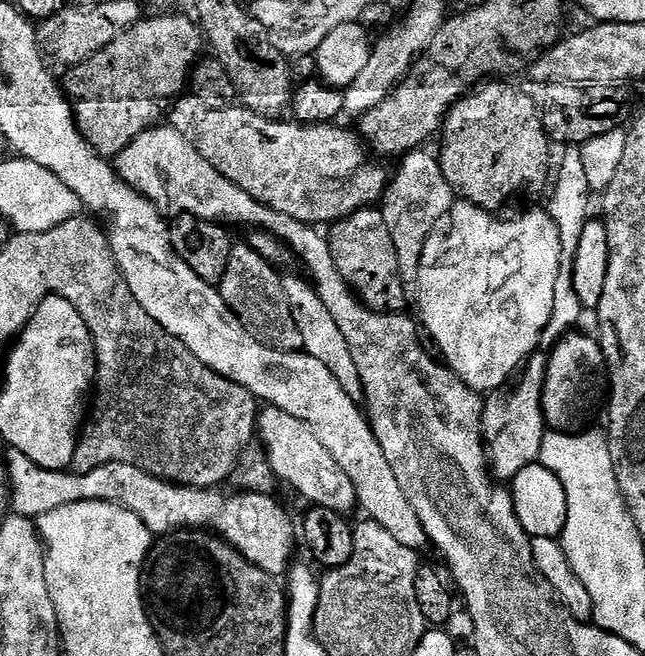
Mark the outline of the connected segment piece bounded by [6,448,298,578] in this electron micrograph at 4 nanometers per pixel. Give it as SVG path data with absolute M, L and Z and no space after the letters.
M8 448L6 454L10 508L20 518L38 518L74 502L110 502L120 504L130 510L130 514L138 514L153 537L185 530L207 530L240 551L254 566L266 570L266 574L280 578L290 567L296 540L298 544L298 528L292 525L287 510L276 505L275 495L239 490L220 492L224 490L219 487L187 488L185 484L174 484L126 462L106 462L106 466L90 470L90 474L71 470L55 472L30 462L26 454L13 448Z

